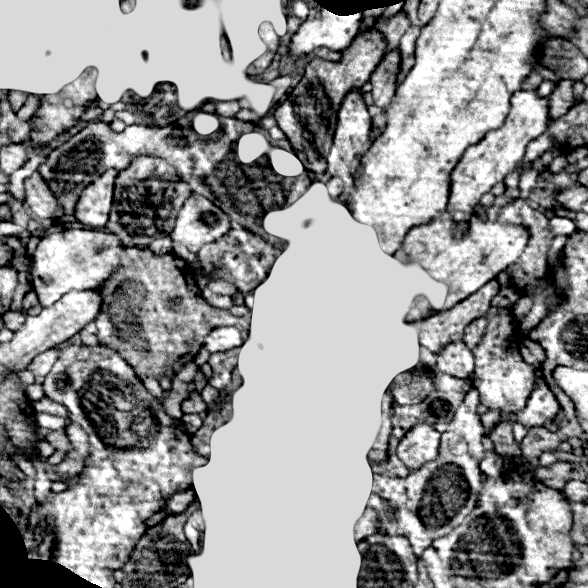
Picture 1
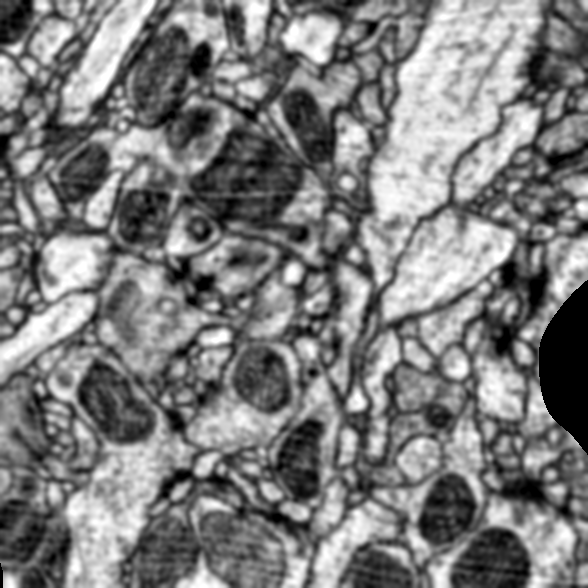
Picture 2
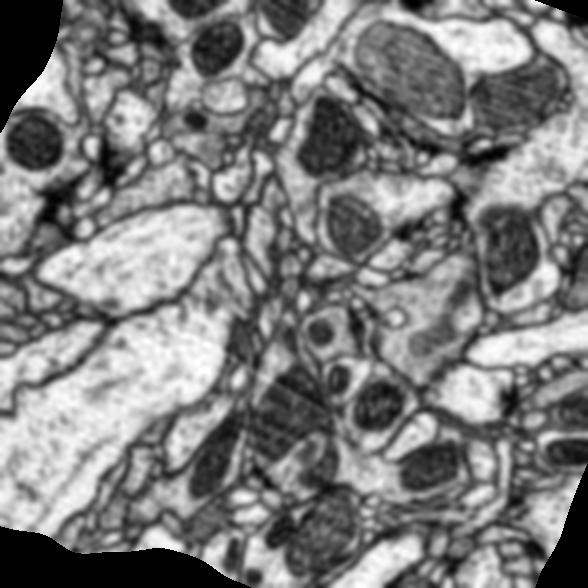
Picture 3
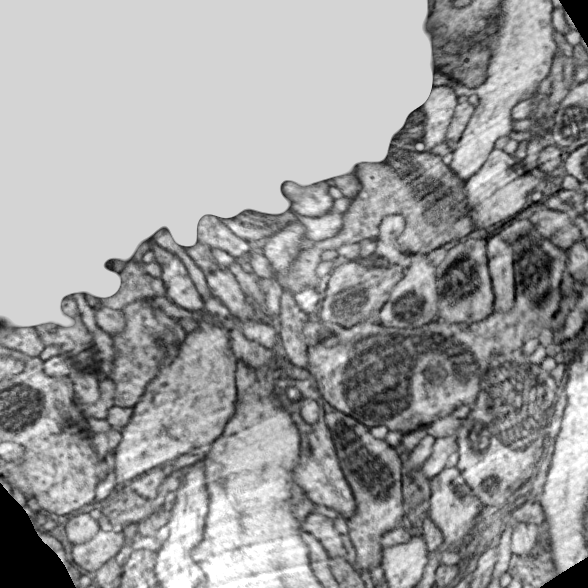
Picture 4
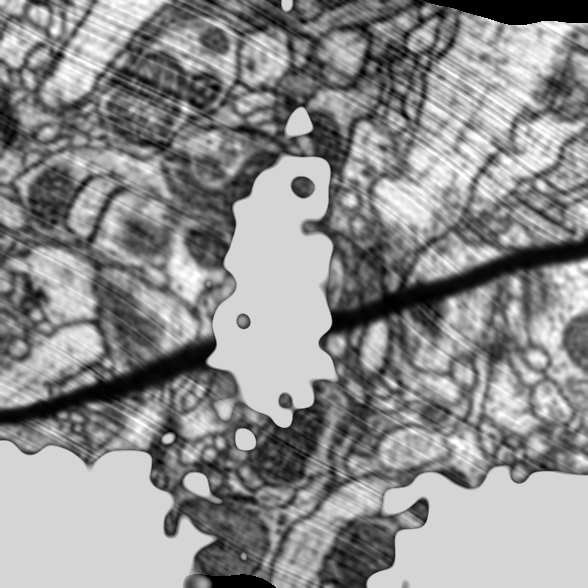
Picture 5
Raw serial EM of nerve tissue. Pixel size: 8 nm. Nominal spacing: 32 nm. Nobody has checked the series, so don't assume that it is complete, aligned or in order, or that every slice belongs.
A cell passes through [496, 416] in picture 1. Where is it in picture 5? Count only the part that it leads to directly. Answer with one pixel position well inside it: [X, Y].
[491, 438]

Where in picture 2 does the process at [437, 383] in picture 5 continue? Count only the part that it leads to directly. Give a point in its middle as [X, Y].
[413, 392]

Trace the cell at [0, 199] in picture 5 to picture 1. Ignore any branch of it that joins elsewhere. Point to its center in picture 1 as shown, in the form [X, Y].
[39, 197]

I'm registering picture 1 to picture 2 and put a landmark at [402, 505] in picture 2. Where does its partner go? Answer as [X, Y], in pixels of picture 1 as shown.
[401, 494]

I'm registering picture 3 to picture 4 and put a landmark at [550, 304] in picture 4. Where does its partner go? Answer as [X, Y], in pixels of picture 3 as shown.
[417, 493]

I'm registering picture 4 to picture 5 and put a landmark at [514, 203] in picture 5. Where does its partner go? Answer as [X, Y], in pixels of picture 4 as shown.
[165, 513]

